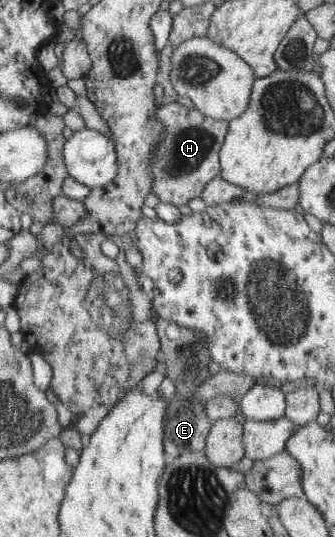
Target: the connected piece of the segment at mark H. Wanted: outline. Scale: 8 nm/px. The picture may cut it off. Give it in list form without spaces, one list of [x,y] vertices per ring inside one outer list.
[[[177,102],[162,103],[153,116],[164,124],[164,131],[151,159],[151,192],[160,202],[178,207],[200,197],[206,183],[219,173],[219,149],[229,122],[214,120]]]

